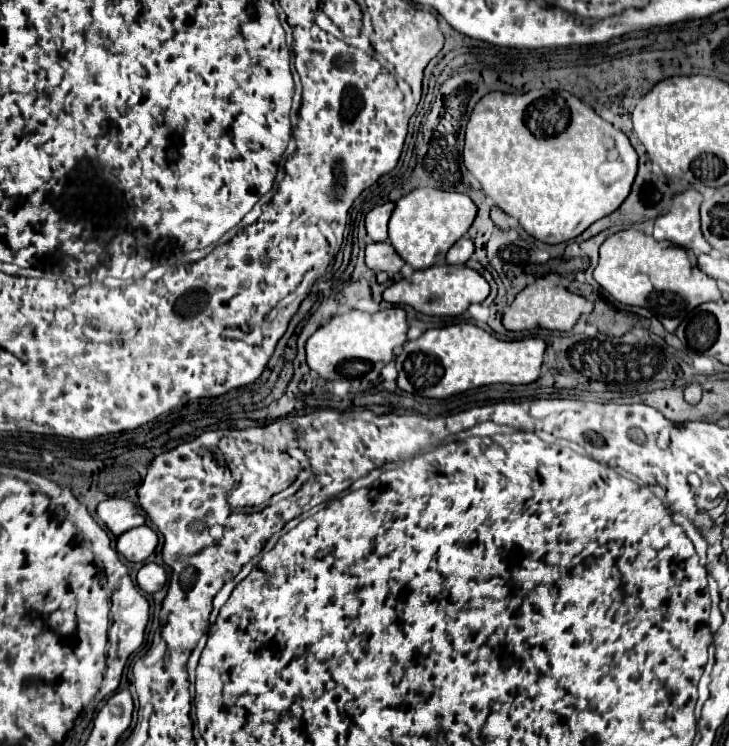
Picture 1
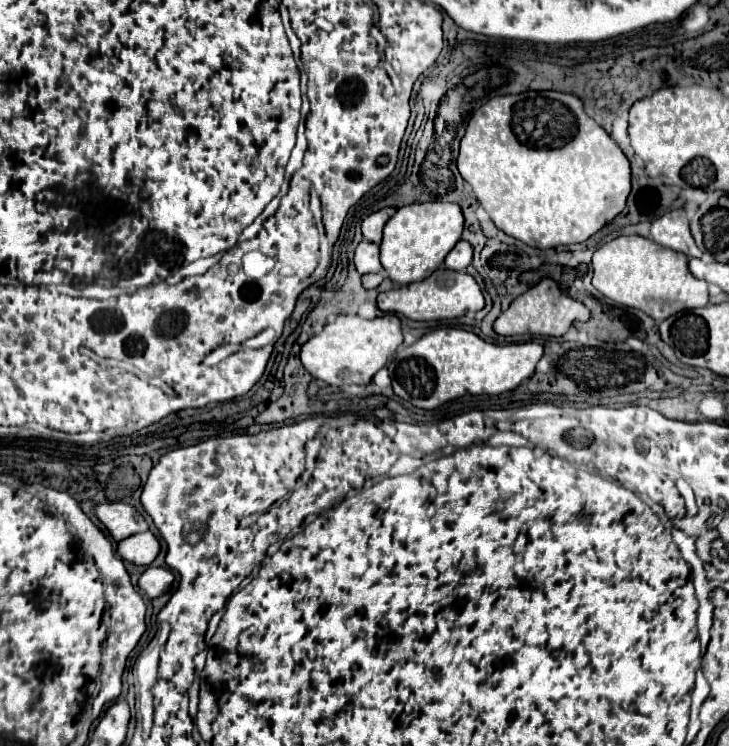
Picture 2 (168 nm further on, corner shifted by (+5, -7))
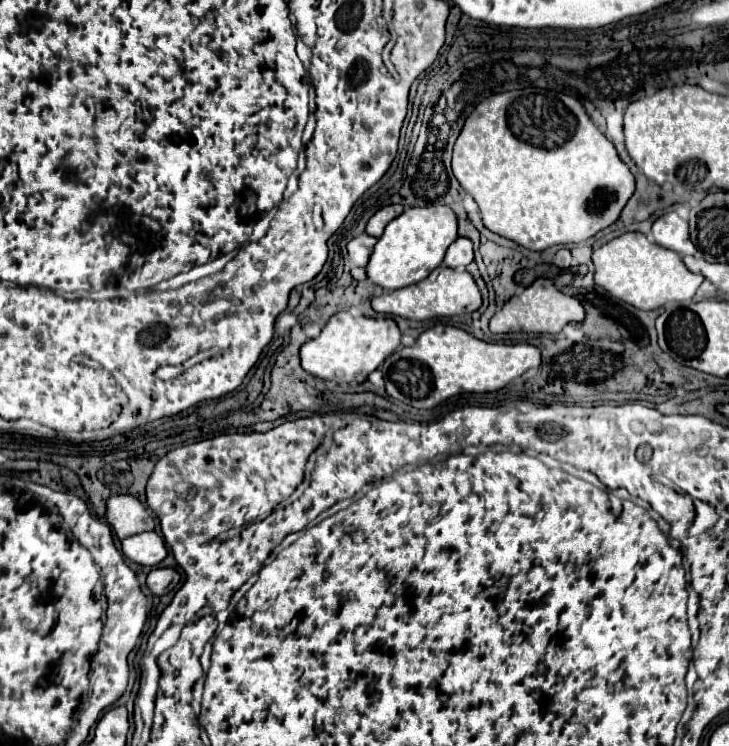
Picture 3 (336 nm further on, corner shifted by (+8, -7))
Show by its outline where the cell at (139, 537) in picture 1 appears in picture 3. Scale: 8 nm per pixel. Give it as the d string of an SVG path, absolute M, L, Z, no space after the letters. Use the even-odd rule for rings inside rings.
M150 531L150 533L138 533L134 537L126 537L122 541L122 553L138 565L152 567L158 565L168 555L168 549L164 539L154 531Z

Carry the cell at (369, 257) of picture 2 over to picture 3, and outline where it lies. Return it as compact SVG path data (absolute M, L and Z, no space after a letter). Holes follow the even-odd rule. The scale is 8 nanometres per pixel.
M362 233L358 235L356 239L352 239L348 243L348 255L350 255L350 261L354 267L366 267L368 261L370 261L370 255L372 255L372 249L376 245L376 239Z

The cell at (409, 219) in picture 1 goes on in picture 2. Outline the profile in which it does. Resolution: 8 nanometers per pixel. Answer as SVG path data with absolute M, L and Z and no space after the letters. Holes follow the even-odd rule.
M413 203L397 209L387 221L381 241L381 267L399 285L427 279L455 247L463 233L463 213L455 203Z

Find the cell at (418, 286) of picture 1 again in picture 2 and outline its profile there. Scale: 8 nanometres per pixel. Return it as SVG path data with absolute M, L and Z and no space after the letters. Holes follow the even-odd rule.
M437 269L431 277L427 277L423 281L379 293L379 297L377 297L379 309L385 313L405 315L407 319L413 319L413 321L439 321L439 319L457 319L457 317L465 315L469 311L469 307L473 307L473 311L479 311L485 307L483 293L481 293L477 281L469 273Z

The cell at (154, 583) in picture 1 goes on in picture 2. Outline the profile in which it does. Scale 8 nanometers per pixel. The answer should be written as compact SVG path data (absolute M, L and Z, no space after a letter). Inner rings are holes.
M149 567L141 577L139 577L139 587L141 591L145 591L151 599L153 597L161 597L169 585L173 583L173 573L169 569L161 569L161 567Z

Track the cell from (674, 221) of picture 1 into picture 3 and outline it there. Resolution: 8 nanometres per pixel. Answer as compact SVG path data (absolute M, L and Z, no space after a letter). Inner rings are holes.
M676 211L666 213L654 221L652 235L658 245L676 251L682 257L696 253L696 247L688 237L688 221L684 221Z

